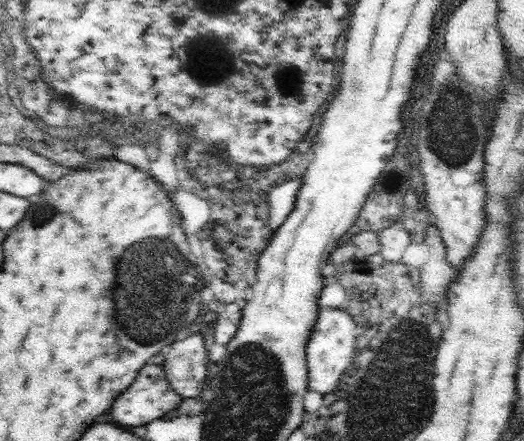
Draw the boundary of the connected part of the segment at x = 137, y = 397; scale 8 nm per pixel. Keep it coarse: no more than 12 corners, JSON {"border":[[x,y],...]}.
{"border":[[148,364],[112,405],[124,425],[146,425],[182,397]]}

